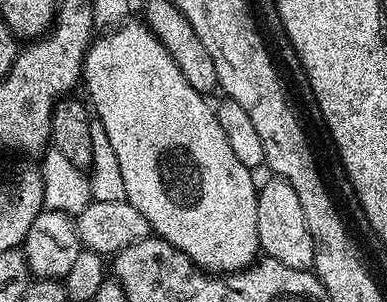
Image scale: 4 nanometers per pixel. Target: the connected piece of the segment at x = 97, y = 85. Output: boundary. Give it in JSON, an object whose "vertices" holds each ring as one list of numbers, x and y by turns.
{"vertices":[[126,21,96,39,85,53,83,87,89,93,91,110,107,128,111,148,123,172,125,197,143,216,147,216,150,231,179,248,197,266,218,276,235,274,258,261,259,208,258,183,253,183,254,171,239,164,223,128,219,128,216,109,210,99,195,92,183,76,179,64,163,48,144,21]]}

